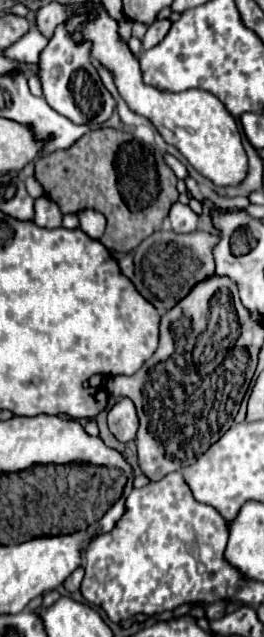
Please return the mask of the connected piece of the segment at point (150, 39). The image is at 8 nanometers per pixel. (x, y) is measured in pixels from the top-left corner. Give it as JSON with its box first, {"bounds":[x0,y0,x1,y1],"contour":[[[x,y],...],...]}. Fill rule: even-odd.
{"bounds":[142,19,170,49],"contour":[[[164,19],[164,21],[154,21],[154,23],[148,27],[148,31],[146,31],[144,39],[142,39],[142,47],[144,47],[144,49],[152,49],[154,45],[158,45],[158,43],[166,37],[168,29],[170,29],[170,21],[168,21],[168,19]]]}

